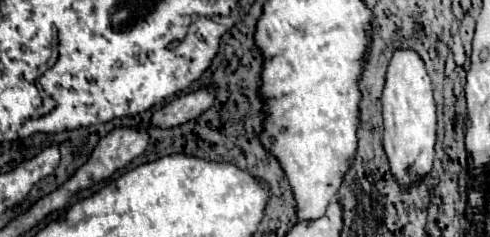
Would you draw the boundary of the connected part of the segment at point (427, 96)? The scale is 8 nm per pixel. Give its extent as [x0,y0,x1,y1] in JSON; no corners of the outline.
[382,49,436,187]

